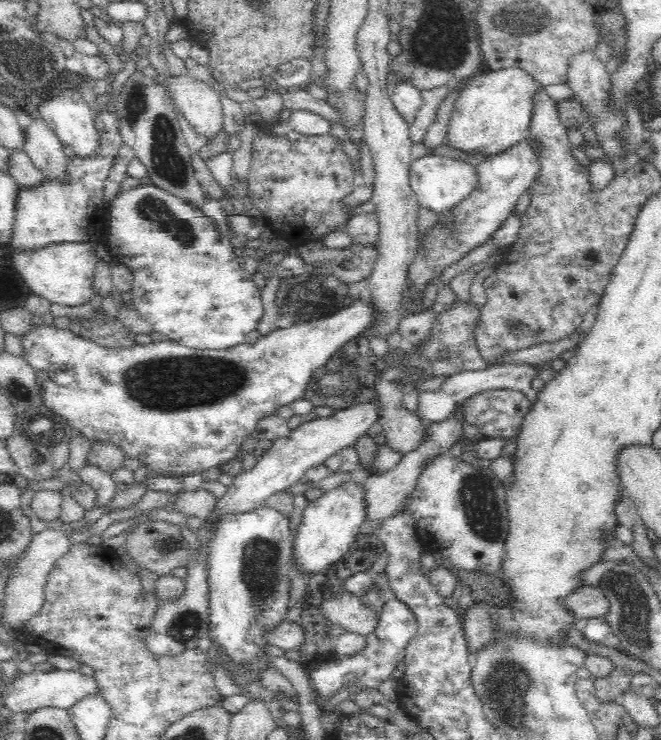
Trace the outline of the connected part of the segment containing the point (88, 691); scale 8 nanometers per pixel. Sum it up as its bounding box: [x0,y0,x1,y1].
[5,670,100,712]

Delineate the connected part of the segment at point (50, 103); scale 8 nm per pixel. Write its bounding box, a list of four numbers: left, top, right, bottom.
[37,91,101,159]

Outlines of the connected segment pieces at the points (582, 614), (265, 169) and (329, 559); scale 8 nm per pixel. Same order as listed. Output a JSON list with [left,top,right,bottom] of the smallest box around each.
[[568,586,611,619],[247,122,360,249],[293,482,370,572]]

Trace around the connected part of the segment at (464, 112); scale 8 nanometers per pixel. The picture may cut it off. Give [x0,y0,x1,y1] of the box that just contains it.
[444,67,539,159]

